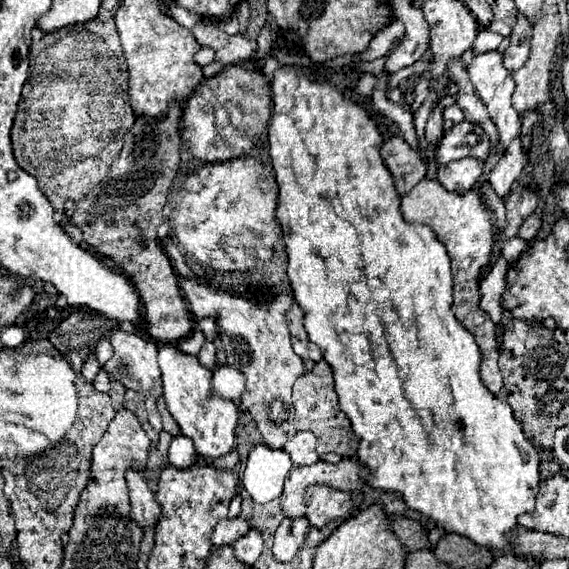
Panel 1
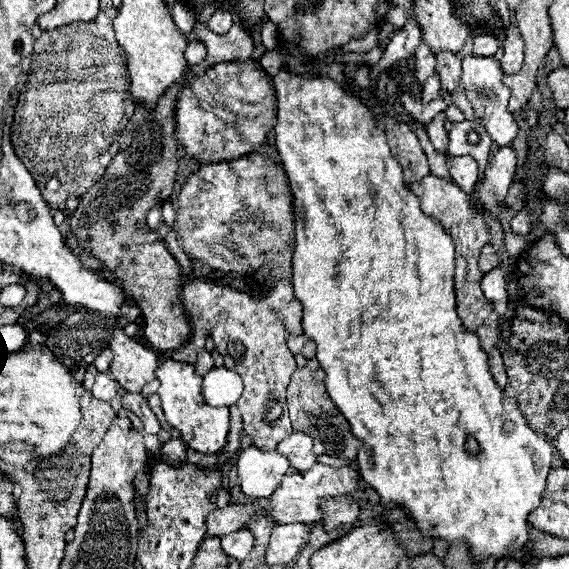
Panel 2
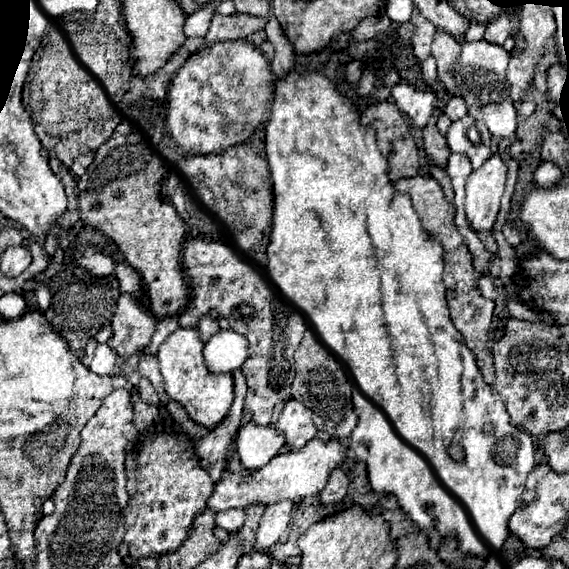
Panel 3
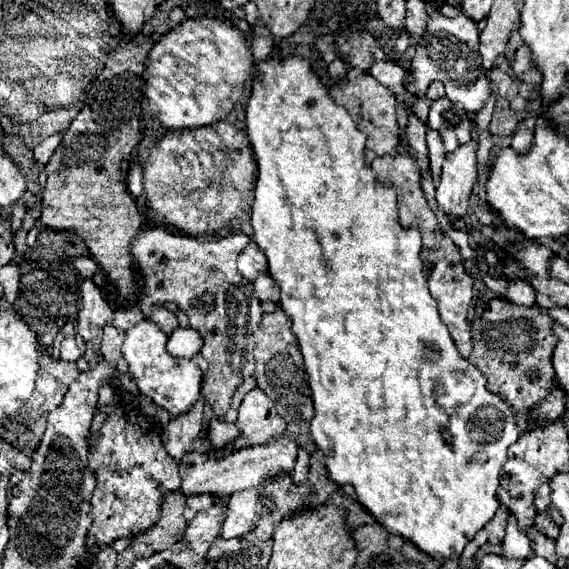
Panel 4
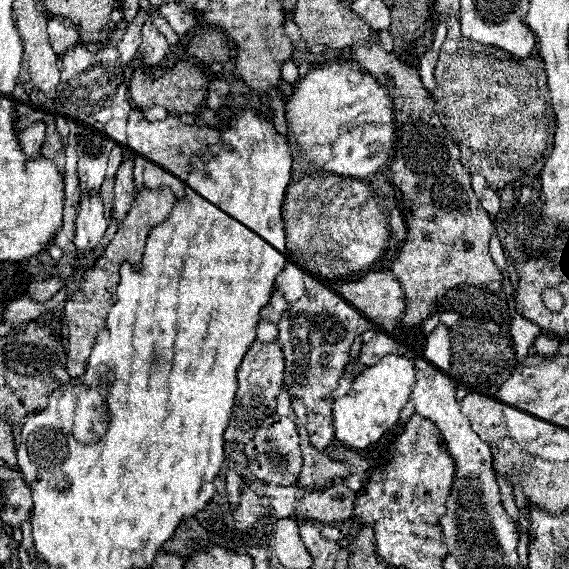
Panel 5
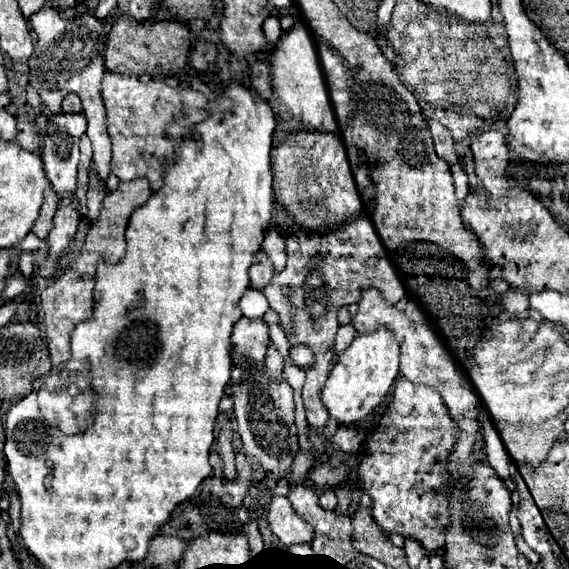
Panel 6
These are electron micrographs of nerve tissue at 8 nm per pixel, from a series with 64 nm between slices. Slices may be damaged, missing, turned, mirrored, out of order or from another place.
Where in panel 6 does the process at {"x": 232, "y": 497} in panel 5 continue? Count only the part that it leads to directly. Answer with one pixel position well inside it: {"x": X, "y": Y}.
{"x": 225, "y": 453}

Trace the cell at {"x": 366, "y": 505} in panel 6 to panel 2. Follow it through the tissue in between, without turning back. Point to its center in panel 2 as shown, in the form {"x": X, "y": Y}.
{"x": 210, "y": 563}

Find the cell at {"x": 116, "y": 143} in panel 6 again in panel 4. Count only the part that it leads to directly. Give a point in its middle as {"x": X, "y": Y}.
{"x": 373, "y": 107}

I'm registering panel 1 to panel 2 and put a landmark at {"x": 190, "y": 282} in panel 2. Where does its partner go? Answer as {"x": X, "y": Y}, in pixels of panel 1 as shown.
{"x": 187, "y": 278}

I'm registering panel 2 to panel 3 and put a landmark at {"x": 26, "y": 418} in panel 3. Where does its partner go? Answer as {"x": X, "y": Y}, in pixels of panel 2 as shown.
{"x": 37, "y": 446}

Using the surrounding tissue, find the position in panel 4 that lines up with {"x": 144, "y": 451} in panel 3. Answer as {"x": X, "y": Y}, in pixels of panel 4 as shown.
{"x": 112, "y": 437}

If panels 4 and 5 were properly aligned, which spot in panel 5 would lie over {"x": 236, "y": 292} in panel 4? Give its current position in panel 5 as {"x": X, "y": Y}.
{"x": 303, "y": 322}

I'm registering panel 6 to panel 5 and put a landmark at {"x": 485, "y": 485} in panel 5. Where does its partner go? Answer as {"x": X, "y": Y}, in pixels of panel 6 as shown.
{"x": 477, "y": 448}

